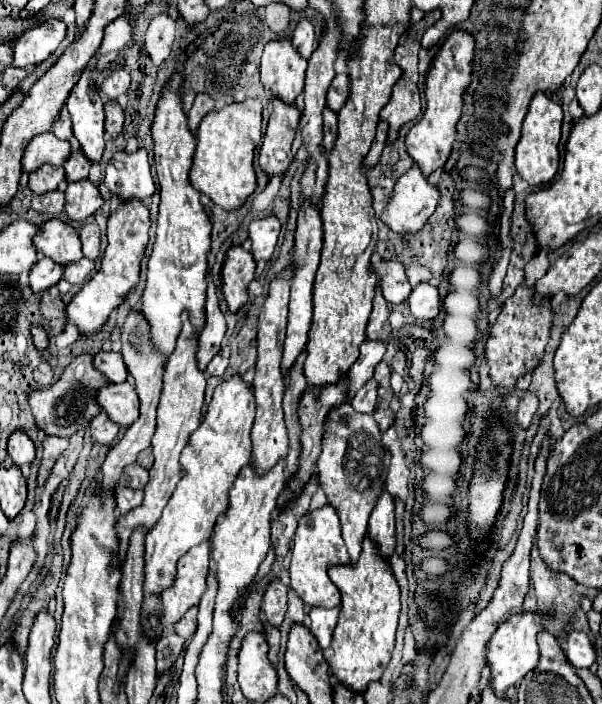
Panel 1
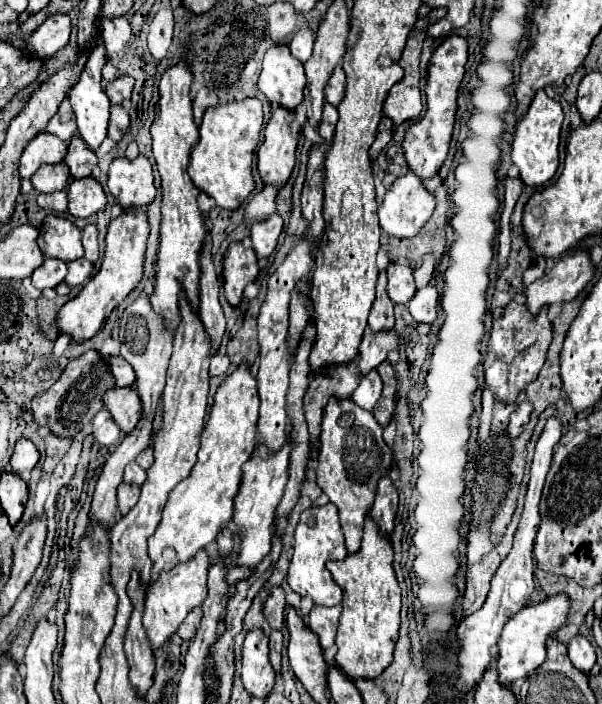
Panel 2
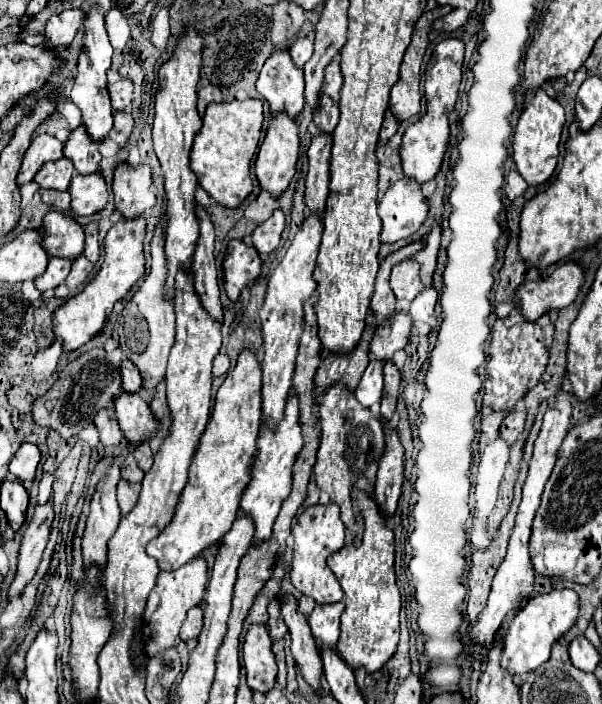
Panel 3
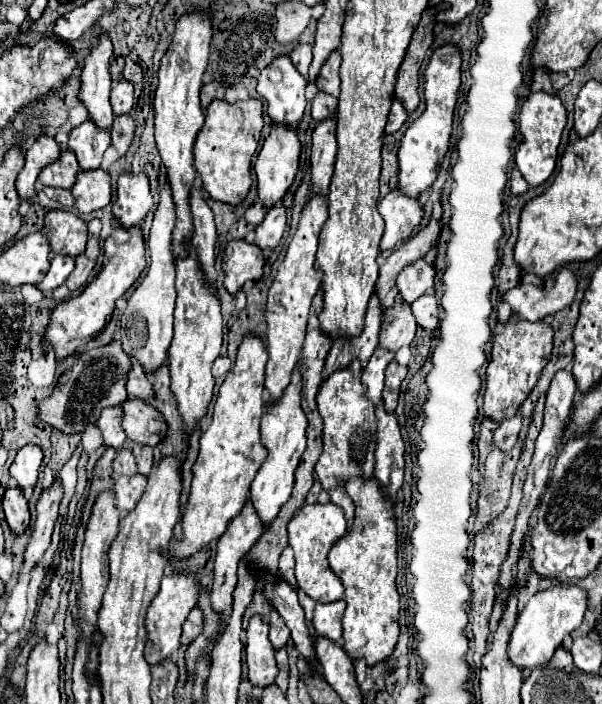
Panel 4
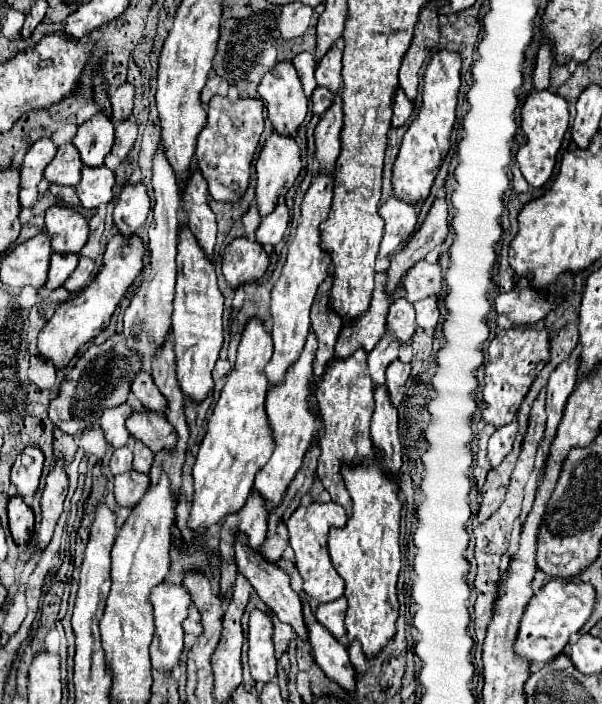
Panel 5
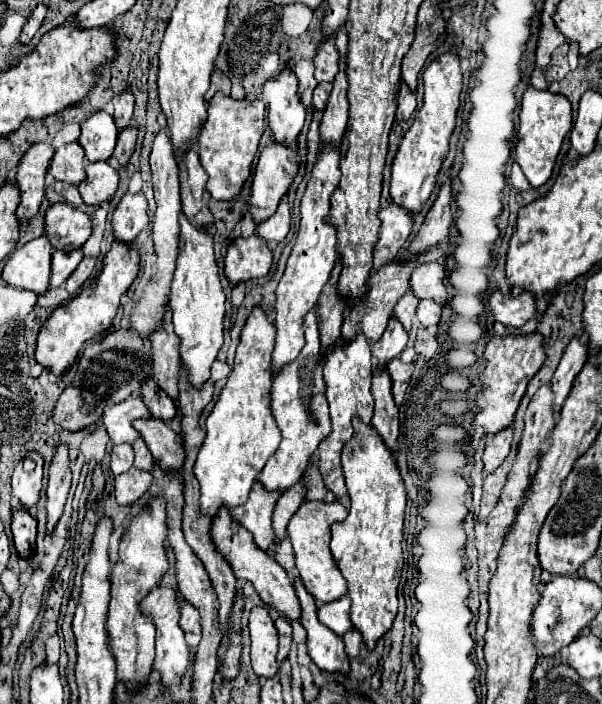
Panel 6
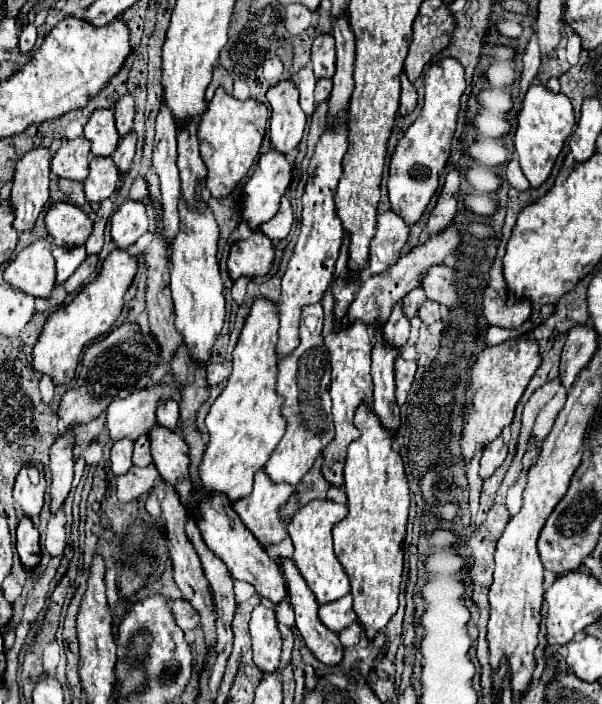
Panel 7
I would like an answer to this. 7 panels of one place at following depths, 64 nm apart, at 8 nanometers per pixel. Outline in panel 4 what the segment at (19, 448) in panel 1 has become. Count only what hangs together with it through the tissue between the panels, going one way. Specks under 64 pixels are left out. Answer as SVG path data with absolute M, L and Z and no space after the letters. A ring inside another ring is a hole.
M34 444L24 446L18 454L16 460L10 466L10 476L18 482L18 486L22 490L34 490L36 482L38 482L38 470L42 464L42 450Z

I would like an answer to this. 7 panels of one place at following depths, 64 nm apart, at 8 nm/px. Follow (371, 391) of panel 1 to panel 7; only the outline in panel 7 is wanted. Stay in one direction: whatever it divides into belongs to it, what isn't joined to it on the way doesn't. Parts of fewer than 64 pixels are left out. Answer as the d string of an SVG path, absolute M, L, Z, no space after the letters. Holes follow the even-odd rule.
M398 302L396 308L392 308L392 316L384 324L384 338L386 338L388 344L400 348L400 346L406 344L408 334L410 334L410 320L404 314L402 302Z

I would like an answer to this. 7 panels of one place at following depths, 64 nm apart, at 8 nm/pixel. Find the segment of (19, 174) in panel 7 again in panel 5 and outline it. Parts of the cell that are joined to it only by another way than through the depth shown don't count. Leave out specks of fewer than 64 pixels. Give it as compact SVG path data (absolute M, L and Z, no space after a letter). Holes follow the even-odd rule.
M40 138L30 146L20 168L20 204L32 208L38 202L38 184L44 178L44 168L56 154L56 146L50 138Z

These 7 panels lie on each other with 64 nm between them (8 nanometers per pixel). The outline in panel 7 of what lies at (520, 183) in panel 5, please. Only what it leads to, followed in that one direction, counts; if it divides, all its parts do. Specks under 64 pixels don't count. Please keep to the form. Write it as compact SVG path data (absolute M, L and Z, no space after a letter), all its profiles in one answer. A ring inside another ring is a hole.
M516 154L512 156L512 160L508 162L508 170L506 170L506 178L510 182L510 186L514 186L516 190L528 190L530 184L526 182L526 178L522 176L522 170L520 170L520 164L516 160Z

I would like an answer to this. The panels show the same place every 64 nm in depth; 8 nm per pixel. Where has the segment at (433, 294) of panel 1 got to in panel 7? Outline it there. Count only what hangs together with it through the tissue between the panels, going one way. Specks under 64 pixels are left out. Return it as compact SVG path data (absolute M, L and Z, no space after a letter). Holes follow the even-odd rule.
M426 300L426 302L420 306L418 316L420 316L420 320L422 320L424 324L432 324L432 322L440 320L440 316L442 316L440 304L436 304L434 300Z

